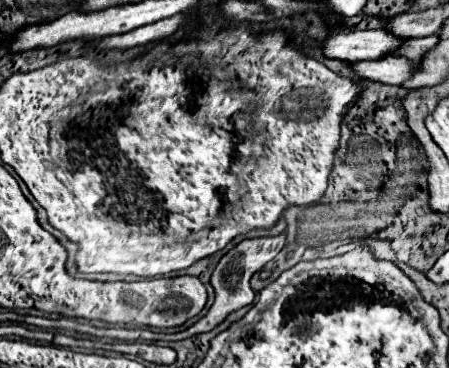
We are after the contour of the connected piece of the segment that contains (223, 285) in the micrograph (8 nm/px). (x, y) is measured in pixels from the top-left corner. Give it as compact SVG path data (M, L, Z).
M281 232L279 236L267 236L267 238L249 238L249 240L241 240L239 244L235 244L227 254L223 254L211 274L211 286L215 290L215 302L209 309L208 313L198 320L194 325L180 332L176 333L161 333L153 332L151 330L131 330L131 328L93 328L89 324L81 324L77 320L73 320L73 328L77 328L79 334L89 334L89 336L97 336L97 338L115 338L115 340L125 340L125 342L135 342L135 340L141 340L144 342L156 342L156 341L180 341L191 336L205 333L213 330L229 312L237 310L237 308L243 308L247 304L251 304L255 300L255 294L249 286L249 280L251 276L261 270L269 260L273 260L279 250L283 248L285 244L285 232Z

